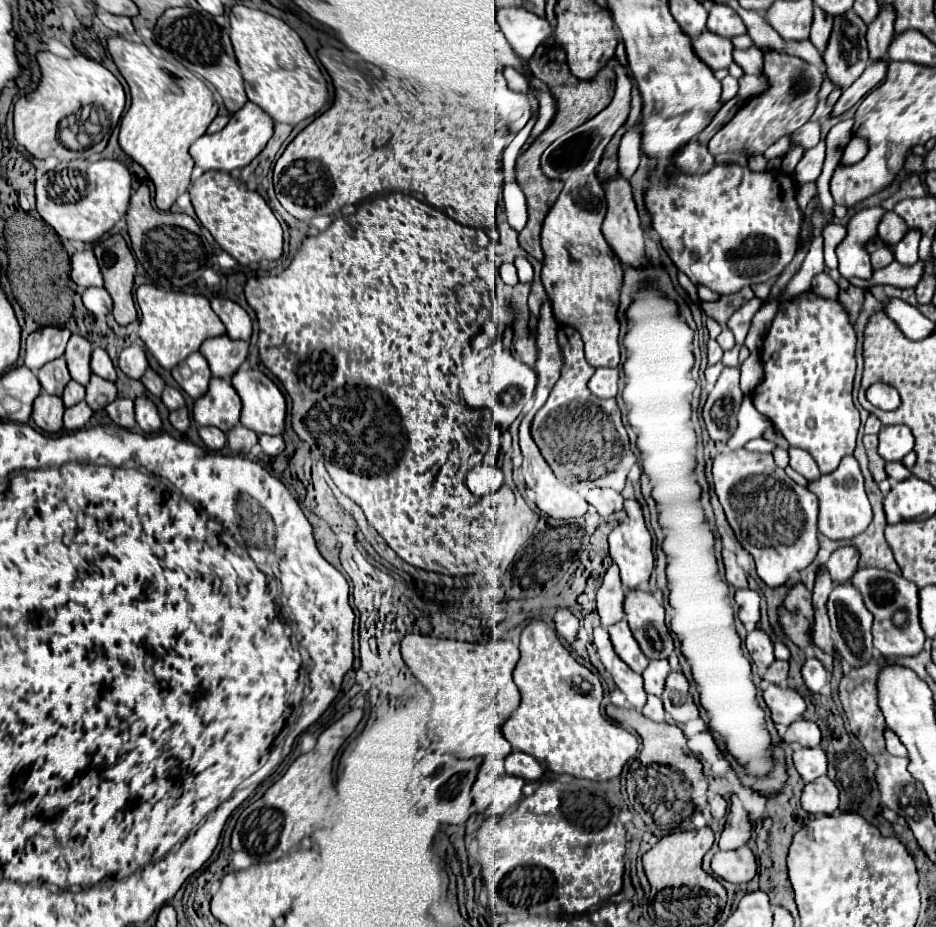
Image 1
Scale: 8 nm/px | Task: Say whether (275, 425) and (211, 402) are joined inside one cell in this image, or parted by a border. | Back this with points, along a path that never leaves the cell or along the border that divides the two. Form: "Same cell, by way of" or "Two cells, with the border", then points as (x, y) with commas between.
Two cells, with the border (231, 381), (232, 385), (234, 386), (234, 389), (236, 389), (236, 391), (238, 392), (238, 395), (240, 396), (242, 402), (242, 412), (239, 424)

